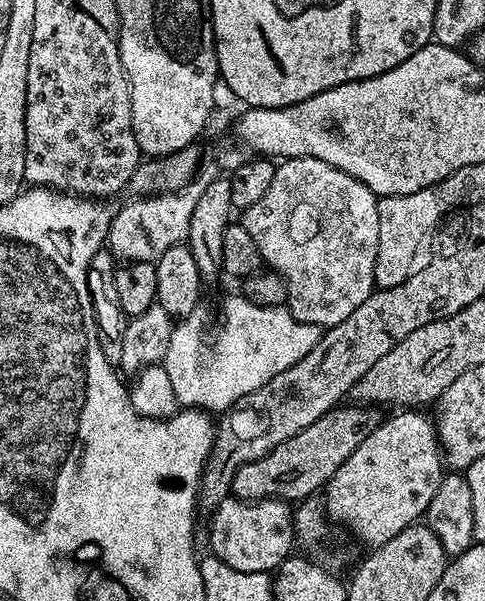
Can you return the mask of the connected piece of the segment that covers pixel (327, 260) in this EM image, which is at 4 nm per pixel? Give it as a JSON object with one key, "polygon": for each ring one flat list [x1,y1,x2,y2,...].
{"polygon":[[291,156,275,167,268,194,241,213,240,223,256,241,265,267,277,272,286,284,285,307,300,322,317,324,323,330,330,328,344,322,375,291,374,263,380,242,378,201,364,182,344,174,344,170,336,170,320,158]]}

